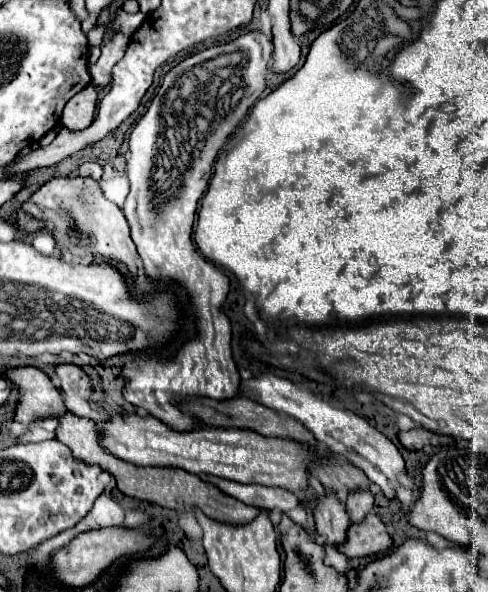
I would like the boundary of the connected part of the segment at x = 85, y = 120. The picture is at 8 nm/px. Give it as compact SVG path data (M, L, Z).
M89 84L83 92L77 92L65 106L61 114L61 124L67 130L83 130L91 126L95 118L95 106L97 106L97 92Z

